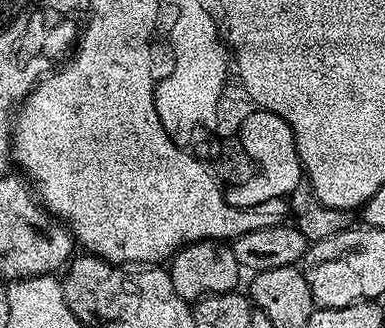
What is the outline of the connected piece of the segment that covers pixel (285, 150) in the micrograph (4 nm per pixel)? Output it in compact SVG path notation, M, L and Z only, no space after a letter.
M254 115L253 119L246 123L243 139L248 151L260 163L260 175L258 175L256 181L250 181L248 185L230 193L230 199L234 201L234 207L254 209L269 204L270 195L281 195L283 199L290 196L289 194L297 189L304 177L298 159L298 151L295 148L295 135L292 131L288 131L288 127L272 115Z

